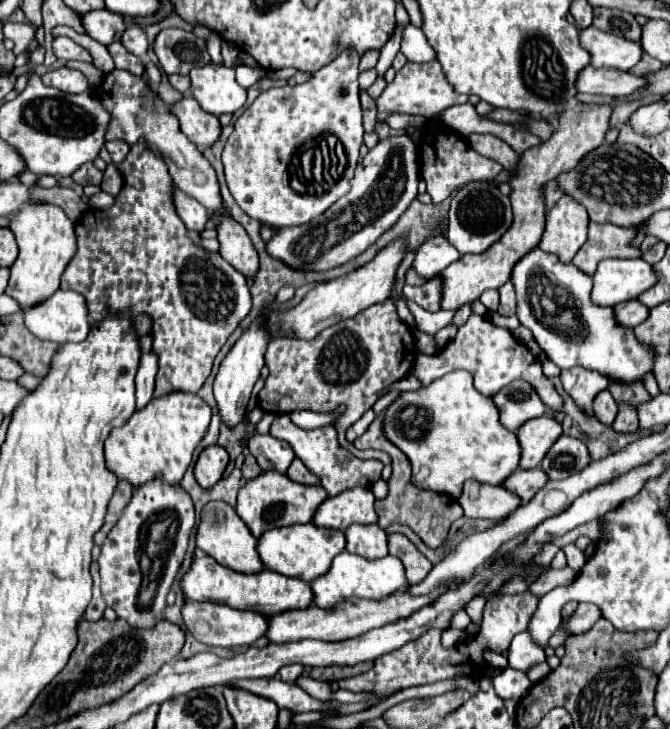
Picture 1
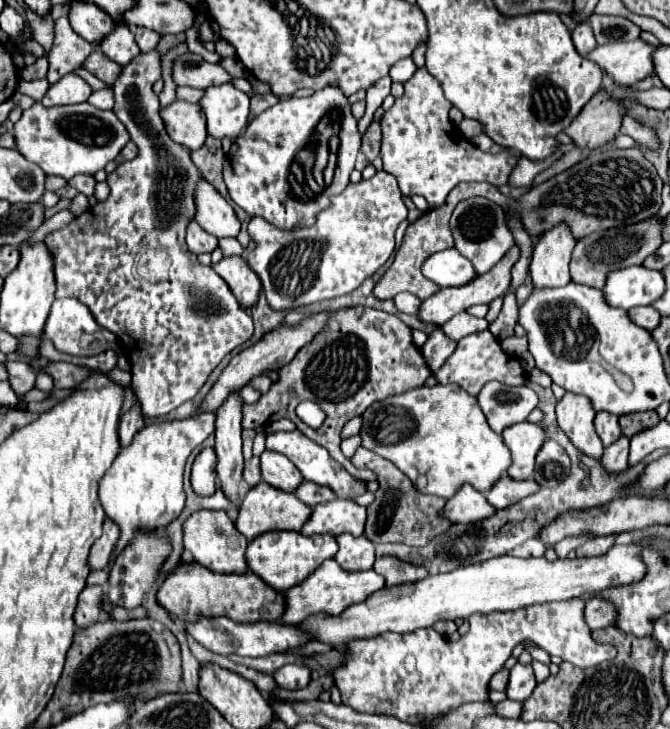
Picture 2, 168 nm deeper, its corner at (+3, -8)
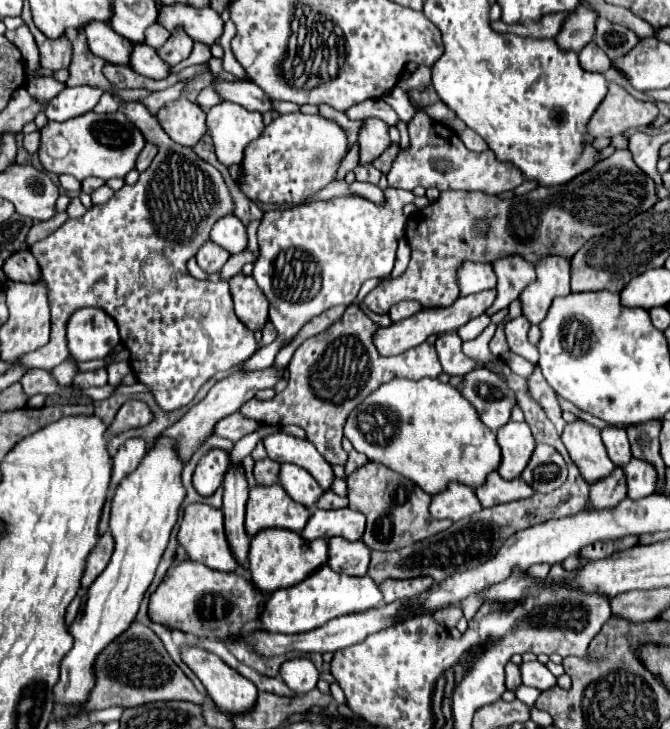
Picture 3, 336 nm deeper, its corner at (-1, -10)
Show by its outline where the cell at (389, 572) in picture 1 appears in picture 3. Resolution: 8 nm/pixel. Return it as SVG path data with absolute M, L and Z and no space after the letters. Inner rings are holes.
M322 566L300 584L272 592L260 620L262 620L262 628L268 632L300 634L300 632L314 630L336 616L366 612L366 610L382 608L382 606L384 606L384 596L378 584L370 576L362 576L362 578L346 576L346 574L334 572L332 568Z

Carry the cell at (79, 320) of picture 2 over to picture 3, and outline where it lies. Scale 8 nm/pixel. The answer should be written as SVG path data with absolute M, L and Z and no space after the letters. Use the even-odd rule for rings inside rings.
M100 308L76 310L66 324L66 340L78 362L104 358L120 344L116 322Z

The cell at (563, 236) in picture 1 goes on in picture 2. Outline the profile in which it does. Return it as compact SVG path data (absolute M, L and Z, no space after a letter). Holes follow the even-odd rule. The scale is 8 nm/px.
M558 226L558 228L552 228L548 234L542 234L536 248L534 248L532 262L530 262L532 286L534 288L560 288L560 286L566 286L570 282L568 262L570 262L574 246L576 246L576 240L572 238L572 234L568 234L568 226Z

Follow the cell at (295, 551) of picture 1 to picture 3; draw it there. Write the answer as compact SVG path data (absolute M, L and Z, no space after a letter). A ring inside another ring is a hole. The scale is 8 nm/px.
M268 528L262 530L260 534L256 534L250 540L250 574L252 574L252 582L256 584L256 588L260 588L262 592L276 592L280 588L290 588L294 584L298 584L300 580L304 580L306 576L310 576L312 572L316 572L316 568L324 566L328 562L328 548L326 548L326 540L318 538L318 540L304 540L300 534L292 532L292 530L280 530L280 528Z

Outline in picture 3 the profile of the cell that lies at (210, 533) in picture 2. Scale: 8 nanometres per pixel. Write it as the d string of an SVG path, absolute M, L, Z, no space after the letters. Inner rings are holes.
M190 504L184 510L184 520L178 530L178 542L180 542L180 546L186 548L186 552L192 560L196 560L208 568L216 568L220 572L236 572L240 568L238 560L226 540L222 510L216 510L208 504Z

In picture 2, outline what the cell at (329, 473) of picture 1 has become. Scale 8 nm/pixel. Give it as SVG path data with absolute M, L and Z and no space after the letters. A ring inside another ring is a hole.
M294 430L294 432L274 432L274 434L266 434L266 450L272 450L272 452L278 452L278 454L284 454L290 462L296 464L296 468L302 472L302 476L314 484L320 484L320 486L328 486L330 490L334 490L338 494L338 498L352 498L356 494L362 494L366 492L364 488L364 482L362 480L356 480L354 476L350 476L346 470L342 470L342 466L330 458L330 454L318 446L316 442L312 442L310 438L306 438L300 430Z

